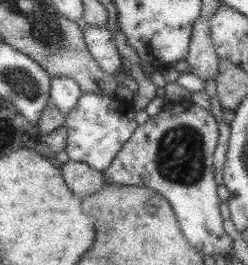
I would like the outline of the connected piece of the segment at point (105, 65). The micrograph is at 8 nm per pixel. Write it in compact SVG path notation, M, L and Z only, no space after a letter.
M88 27L83 31L86 46L94 60L103 68L104 72L120 75L120 53L116 48L112 34L104 27Z

